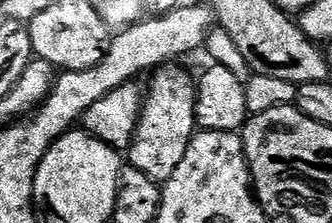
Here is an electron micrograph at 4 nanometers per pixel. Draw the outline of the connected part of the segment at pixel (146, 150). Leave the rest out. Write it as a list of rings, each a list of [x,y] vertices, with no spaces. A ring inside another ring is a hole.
[[[166,63],[153,70],[154,78],[151,79],[150,86],[145,86],[142,114],[134,132],[134,142],[128,150],[129,165],[136,167],[136,171],[144,171],[148,179],[159,183],[172,179],[196,132],[196,81],[179,65],[181,64]]]

